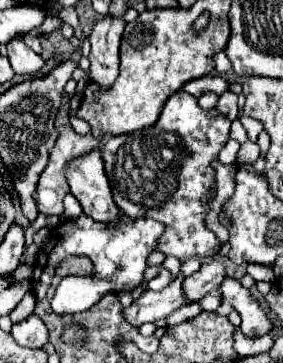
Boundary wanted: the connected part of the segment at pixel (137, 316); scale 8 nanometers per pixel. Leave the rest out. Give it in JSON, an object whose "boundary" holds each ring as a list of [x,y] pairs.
{"boundary":[[[181,275],[175,277],[171,281],[171,285],[167,285],[163,291],[145,289],[143,295],[131,303],[131,307],[123,309],[125,321],[135,327],[141,327],[143,323],[163,319],[169,313],[173,313],[175,309],[179,309],[181,305],[185,305],[187,299],[183,297],[183,289],[181,289],[183,279],[185,277],[181,277]]]}

